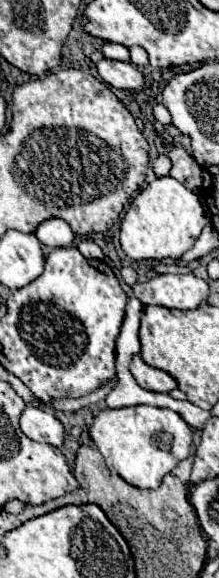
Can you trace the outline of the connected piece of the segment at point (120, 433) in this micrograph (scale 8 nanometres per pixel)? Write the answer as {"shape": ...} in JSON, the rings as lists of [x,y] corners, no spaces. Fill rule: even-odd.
{"shape":[[[137,405],[123,409],[103,409],[89,427],[89,435],[95,441],[101,455],[113,465],[113,469],[129,483],[139,489],[155,489],[161,479],[171,473],[179,463],[173,449],[181,451],[181,459],[191,453],[193,431],[191,427],[169,409]]]}

